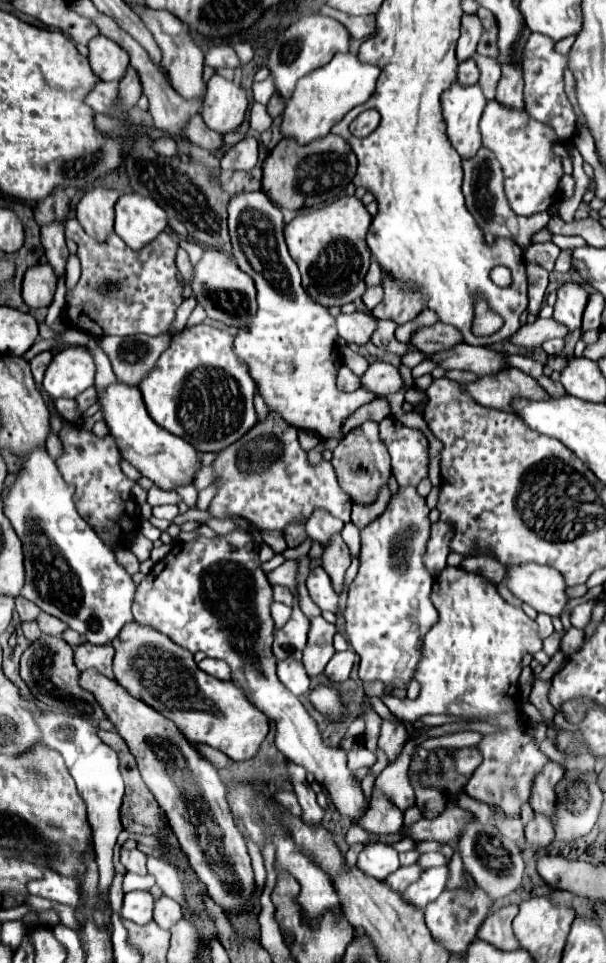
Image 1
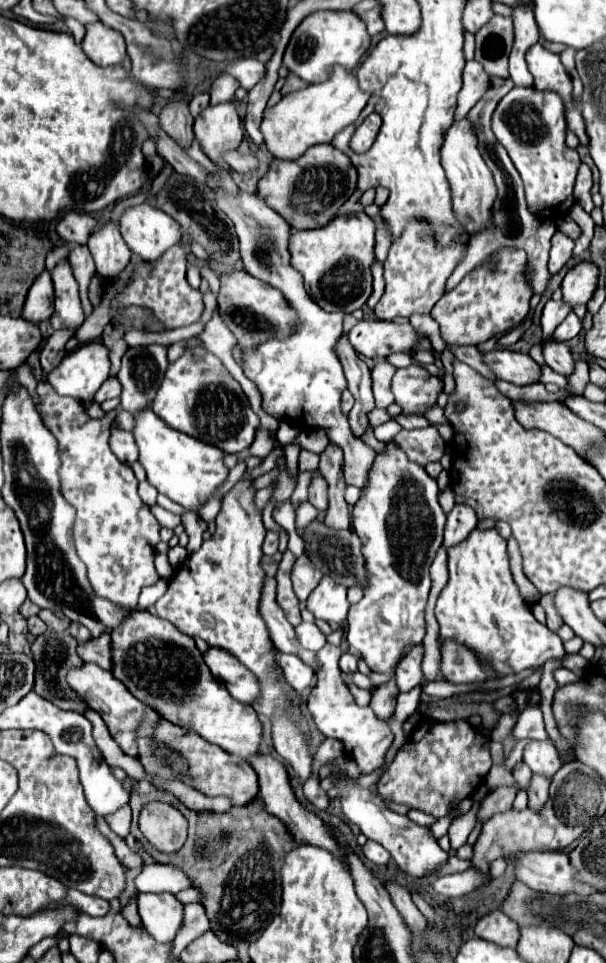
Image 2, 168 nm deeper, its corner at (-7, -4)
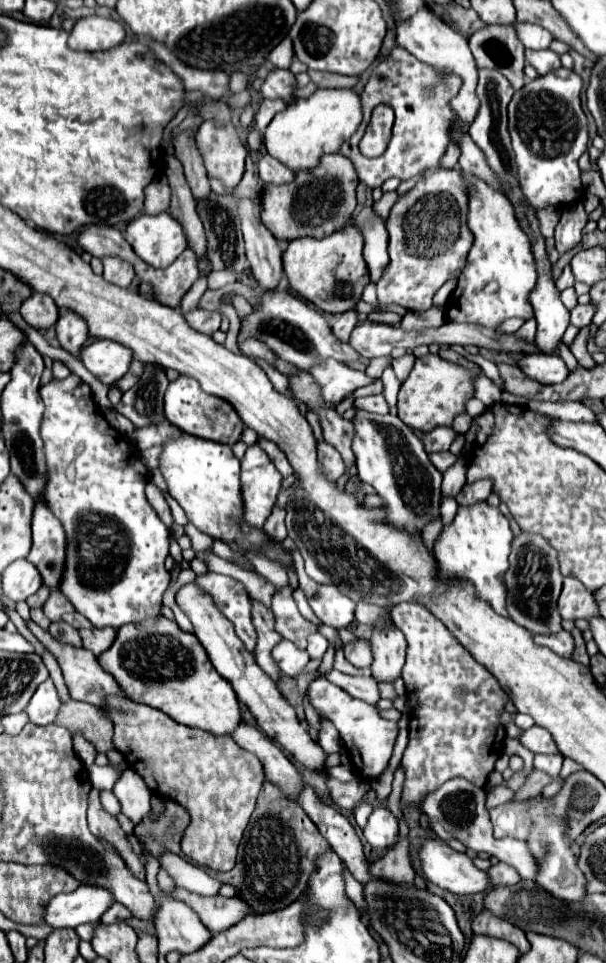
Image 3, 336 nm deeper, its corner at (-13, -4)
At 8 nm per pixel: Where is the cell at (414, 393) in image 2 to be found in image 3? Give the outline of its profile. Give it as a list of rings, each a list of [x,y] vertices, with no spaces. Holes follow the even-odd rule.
[[[429,353],[425,357],[419,357],[415,361],[415,367],[411,371],[411,375],[407,377],[407,381],[401,385],[399,391],[399,419],[407,425],[411,425],[413,429],[419,429],[423,433],[445,425],[451,427],[453,419],[461,413],[465,413],[465,405],[469,399],[473,399],[475,395],[475,387],[473,381],[479,373],[465,369],[459,363],[453,361],[445,361],[435,353]]]

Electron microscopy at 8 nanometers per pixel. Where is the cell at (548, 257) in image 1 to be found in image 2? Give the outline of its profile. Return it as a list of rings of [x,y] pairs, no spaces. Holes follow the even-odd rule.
[[[557,231],[553,235],[553,247],[551,247],[551,257],[549,257],[549,273],[555,275],[571,257],[571,249],[573,249],[573,239],[569,239],[567,235],[563,235],[561,231]]]

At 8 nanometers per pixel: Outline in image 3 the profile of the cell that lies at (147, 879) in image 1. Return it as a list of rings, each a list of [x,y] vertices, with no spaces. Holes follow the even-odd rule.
[[[163,851],[159,861],[167,869],[167,873],[175,881],[175,885],[185,887],[191,893],[211,897],[211,895],[217,895],[223,885],[221,881],[209,877],[201,867],[195,867],[195,865],[183,861],[179,855],[175,855],[171,851]]]

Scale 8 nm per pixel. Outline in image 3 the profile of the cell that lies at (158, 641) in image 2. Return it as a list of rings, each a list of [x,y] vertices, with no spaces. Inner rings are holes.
[[[167,617],[123,625],[117,629],[113,645],[97,661],[113,675],[131,701],[159,709],[183,725],[215,735],[229,735],[241,721],[239,701],[231,683],[215,671],[199,639],[193,633],[181,631]]]

